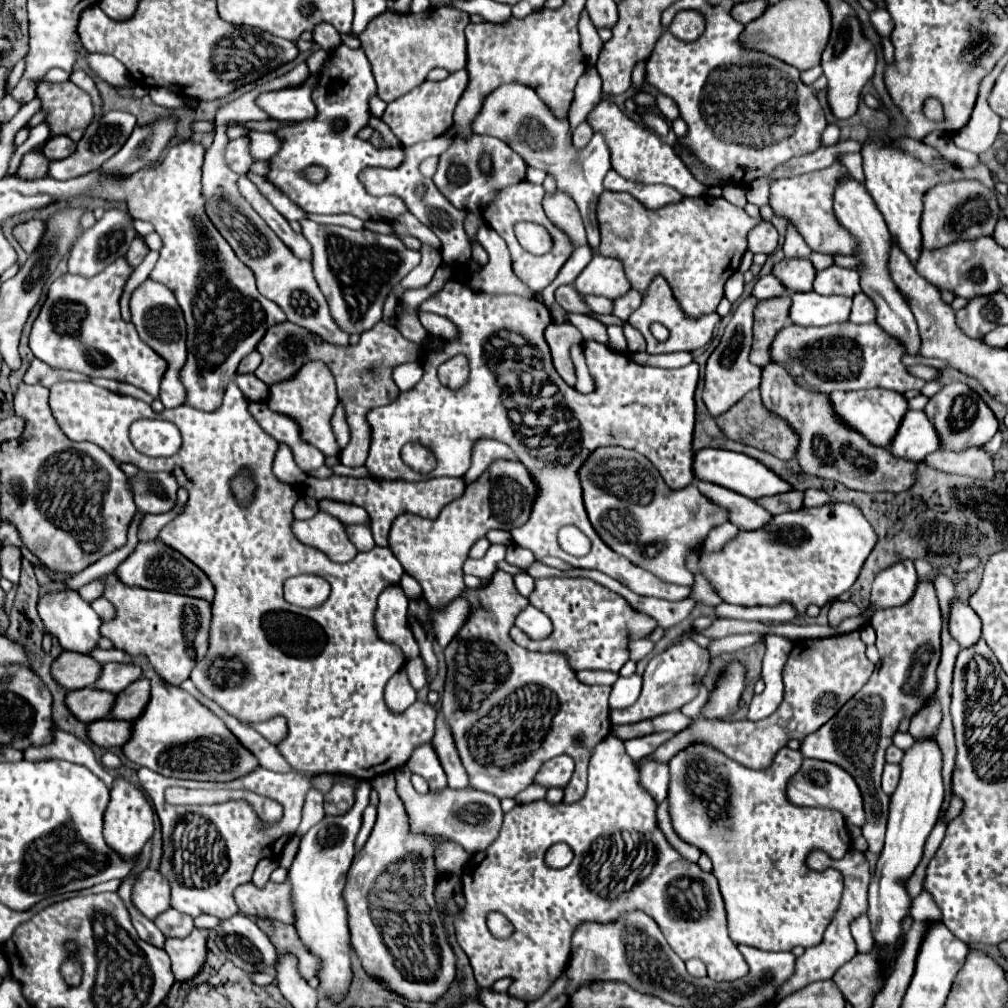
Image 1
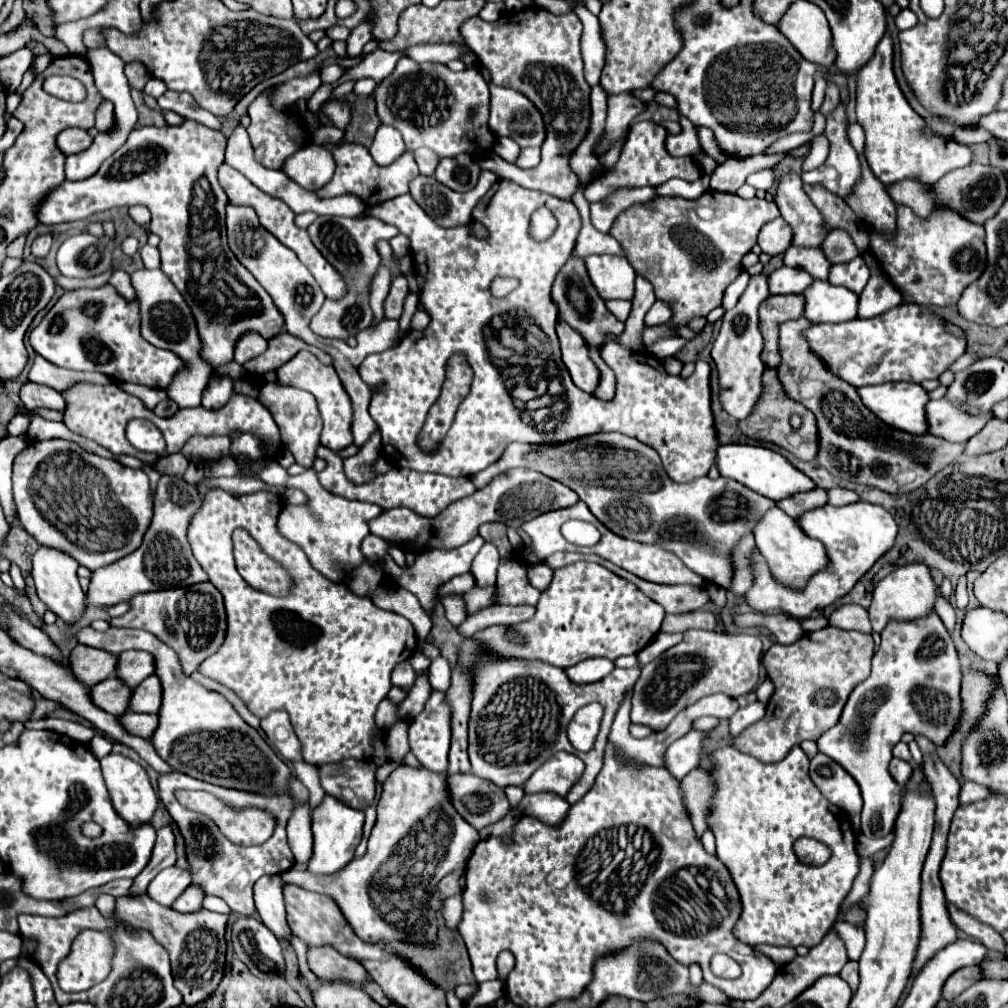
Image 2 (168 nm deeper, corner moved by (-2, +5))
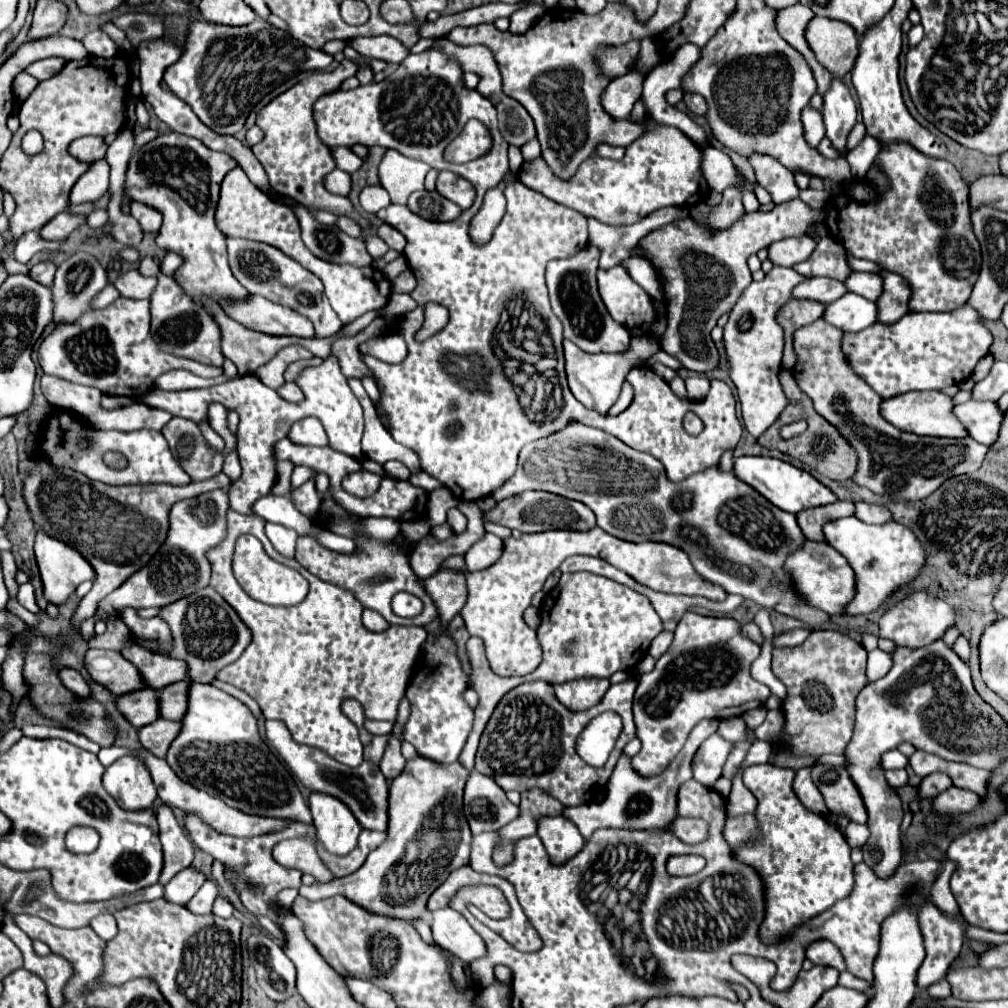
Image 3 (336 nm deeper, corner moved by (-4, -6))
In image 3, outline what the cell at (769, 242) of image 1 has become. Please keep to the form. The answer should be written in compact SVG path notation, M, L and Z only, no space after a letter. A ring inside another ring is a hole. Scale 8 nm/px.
M807 235L787 237L783 241L775 241L769 245L769 259L773 261L773 265L793 267L797 263L807 261L815 251L815 245L817 241L811 241L811 237Z

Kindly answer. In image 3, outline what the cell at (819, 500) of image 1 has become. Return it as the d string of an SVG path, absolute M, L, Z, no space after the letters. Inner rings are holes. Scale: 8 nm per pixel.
M859 501L859 503L855 503L855 507L857 507L855 517L865 521L865 523L879 523L879 525L883 525L887 521L893 521L891 511L885 505L871 505L871 503Z

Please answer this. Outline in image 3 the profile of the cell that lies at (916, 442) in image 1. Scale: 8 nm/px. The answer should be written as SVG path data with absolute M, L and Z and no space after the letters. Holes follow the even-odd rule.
M967 401L955 407L955 415L977 443L991 447L999 439L999 429L1005 415L997 401Z

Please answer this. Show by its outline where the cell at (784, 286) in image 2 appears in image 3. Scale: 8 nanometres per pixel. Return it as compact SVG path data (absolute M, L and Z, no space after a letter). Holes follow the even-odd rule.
M811 277L795 287L793 297L795 299L815 299L815 301L823 301L827 305L827 303L843 297L843 293L847 293L847 287L841 281L827 279L827 277Z

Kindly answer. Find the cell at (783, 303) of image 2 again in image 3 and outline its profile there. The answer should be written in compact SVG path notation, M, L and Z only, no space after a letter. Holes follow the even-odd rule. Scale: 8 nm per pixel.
M791 299L787 305L783 305L783 309L777 313L777 321L785 331L785 353L783 353L783 369L793 369L795 367L795 351L793 351L793 333L803 327L809 325L813 321L817 321L823 315L825 305L819 301L811 301L811 299Z

